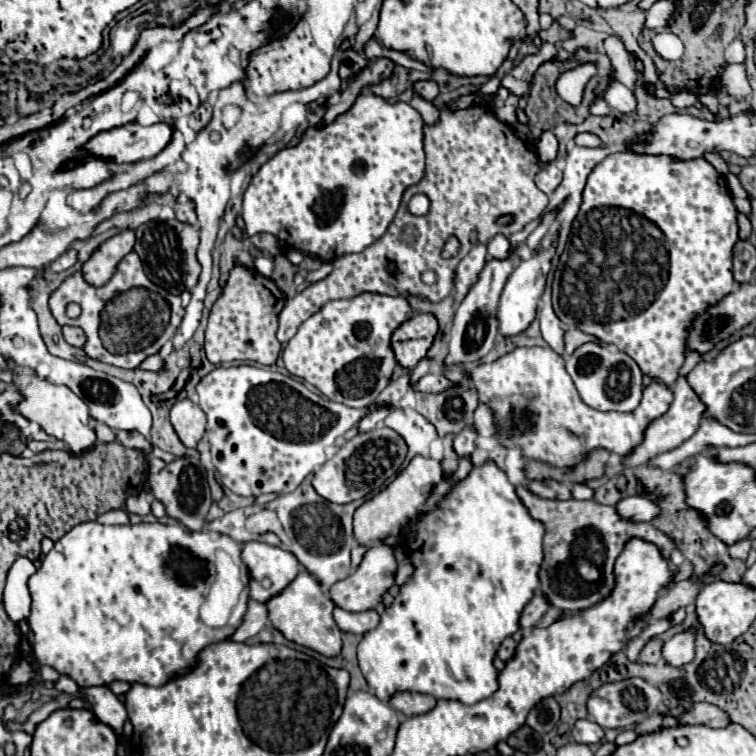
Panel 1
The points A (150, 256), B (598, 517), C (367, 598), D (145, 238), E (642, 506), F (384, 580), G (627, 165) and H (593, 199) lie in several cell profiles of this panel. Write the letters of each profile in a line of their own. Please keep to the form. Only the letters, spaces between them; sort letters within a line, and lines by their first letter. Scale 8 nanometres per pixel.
A D
B
C F
E
G H

